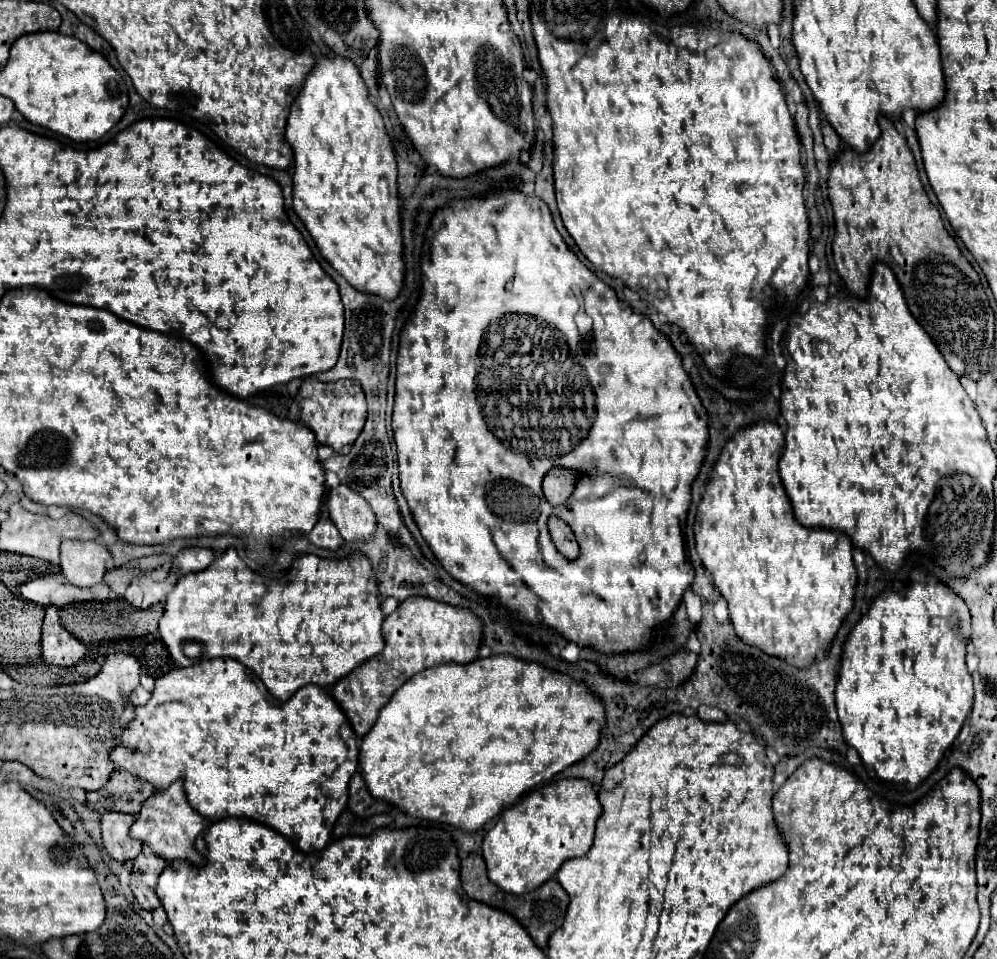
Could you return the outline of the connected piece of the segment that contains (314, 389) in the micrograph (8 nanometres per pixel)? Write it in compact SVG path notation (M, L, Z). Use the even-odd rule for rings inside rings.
M315 378L303 380L299 392L295 396L293 406L289 408L289 418L295 422L303 422L315 432L315 438L323 446L331 446L335 452L349 452L353 442L363 430L367 416L365 394L361 384L355 380L337 380L337 382L319 382Z

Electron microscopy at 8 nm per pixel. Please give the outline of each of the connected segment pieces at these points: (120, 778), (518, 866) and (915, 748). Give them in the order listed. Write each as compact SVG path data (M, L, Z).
M113 770L105 788L87 794L87 806L95 810L113 810L137 814L143 802L153 794L153 786L125 770Z
M557 780L531 790L503 810L485 832L481 852L489 880L511 894L533 892L533 888L539 888L545 880L553 878L565 860L589 852L599 814L601 806L597 792L589 780Z
M925 568L912 569L910 577L911 586L897 591L885 590L877 598L874 598L869 616L861 618L859 624L849 634L849 640L845 644L845 650L843 650L841 674L839 674L839 682L837 682L837 690L835 690L835 702L837 702L837 714L839 714L843 738L849 746L853 746L859 752L859 758L863 760L863 764L871 766L879 780L893 782L893 784L907 784L907 788L915 790L937 768L945 750L955 742L963 722L967 720L971 706L973 706L973 680L971 680L971 674L967 672L967 666L965 666L965 646L967 646L967 638L971 636L969 608L965 608L965 602L955 592L951 592L947 586L939 584L933 576L929 576Z

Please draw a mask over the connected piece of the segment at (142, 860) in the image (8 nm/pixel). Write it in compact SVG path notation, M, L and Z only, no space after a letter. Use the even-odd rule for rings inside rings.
M143 848L143 852L133 860L131 892L135 894L135 898L143 910L153 912L159 906L155 886L157 886L157 878L165 866L167 866L165 860L161 860L159 856L153 856L149 848Z

